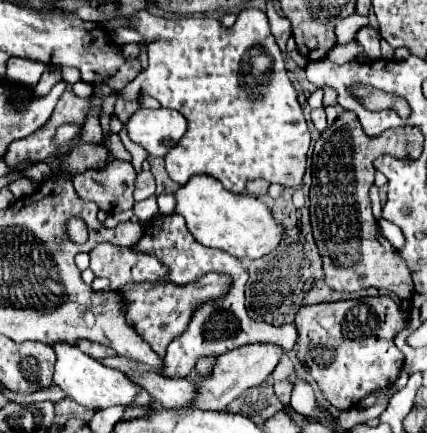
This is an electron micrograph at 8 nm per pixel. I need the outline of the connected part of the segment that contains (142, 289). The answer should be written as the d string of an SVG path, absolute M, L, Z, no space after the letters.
M206 274L204 278L200 278L200 282L194 282L194 284L188 284L188 286L174 286L170 282L126 284L122 288L124 294L126 294L124 296L126 304L128 304L126 320L152 346L152 350L160 358L164 358L170 340L186 330L186 326L190 322L190 316L194 314L194 306L198 306L206 300L212 300L216 296L222 296L228 282L230 282L230 278L226 278L224 274Z

